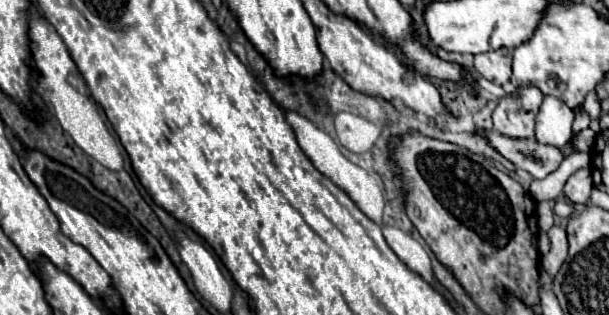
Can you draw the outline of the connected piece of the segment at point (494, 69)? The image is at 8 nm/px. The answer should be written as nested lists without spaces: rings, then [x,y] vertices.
[[[507,48],[485,52],[485,54],[477,54],[475,56],[475,70],[483,78],[491,80],[493,84],[503,86],[511,78],[511,60],[513,60],[513,54]]]

